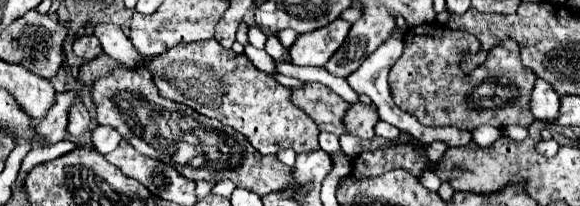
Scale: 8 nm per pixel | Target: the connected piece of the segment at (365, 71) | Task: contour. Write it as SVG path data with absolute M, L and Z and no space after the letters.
M390 37L372 55L368 55L368 59L346 79L348 85L358 95L368 95L376 103L382 121L386 121L386 123L390 123L390 125L394 125L394 127L410 133L420 145L430 145L432 141L442 141L448 147L466 147L472 141L472 133L470 131L462 131L462 129L456 129L456 127L424 127L414 115L408 115L408 113L400 111L396 107L396 103L392 103L392 95L390 95L390 87L388 87L388 73L390 73L392 65L396 63L396 59L400 57L400 53L402 53L402 39Z

